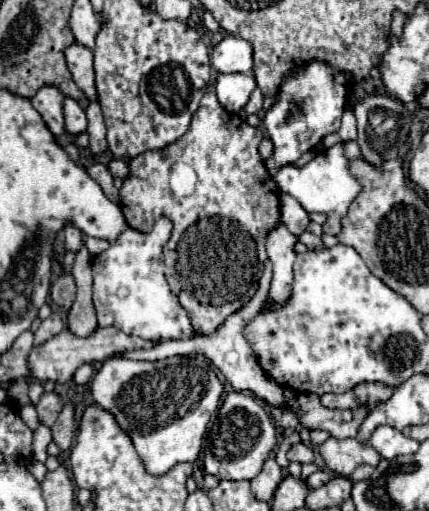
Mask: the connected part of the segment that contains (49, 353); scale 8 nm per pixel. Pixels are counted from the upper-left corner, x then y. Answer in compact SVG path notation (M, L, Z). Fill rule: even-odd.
M105 327L105 329L97 329L91 337L77 337L73 335L71 331L63 329L59 335L51 337L49 341L45 341L43 345L39 347L33 347L31 351L31 359L27 361L29 369L31 369L31 375L37 379L37 381L59 381L59 383L67 383L73 373L77 371L79 365L83 363L95 363L95 361L105 361L107 357L113 357L121 351L127 351L127 349L149 349L153 343L151 341L145 341L141 337L133 337L133 335L125 335L121 333L119 329L115 327Z

